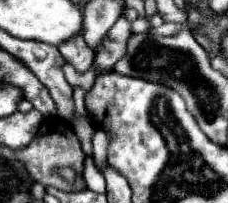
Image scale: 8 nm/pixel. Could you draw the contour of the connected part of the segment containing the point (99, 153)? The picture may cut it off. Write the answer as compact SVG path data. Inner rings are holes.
M96 129L94 137L92 137L92 143L94 143L94 161L104 161L106 159L106 153L108 153L108 143L110 143L110 135L104 131L104 129Z

